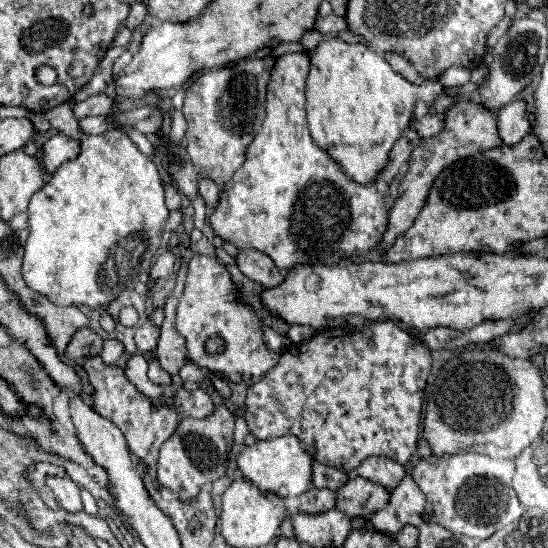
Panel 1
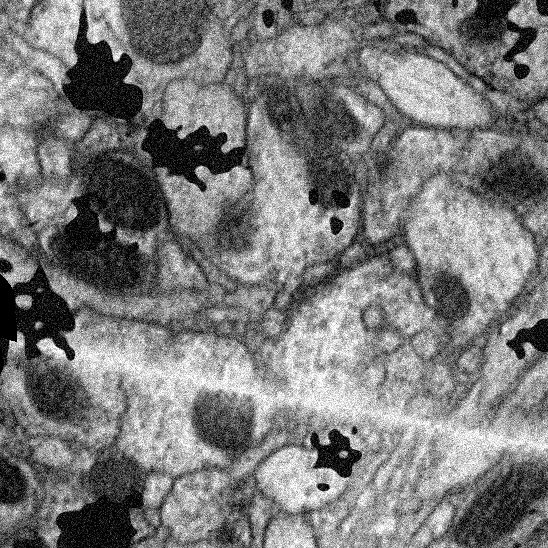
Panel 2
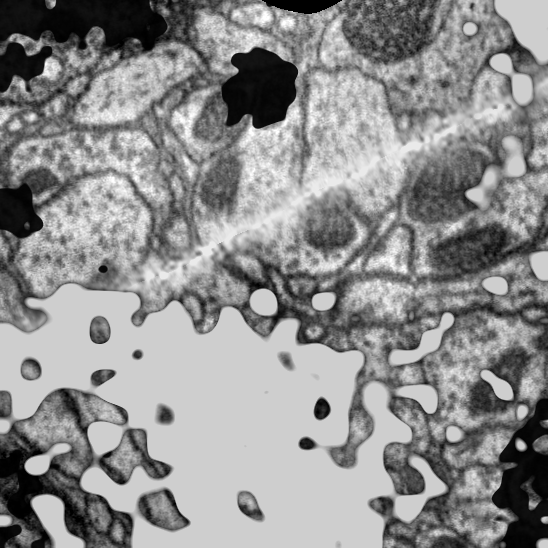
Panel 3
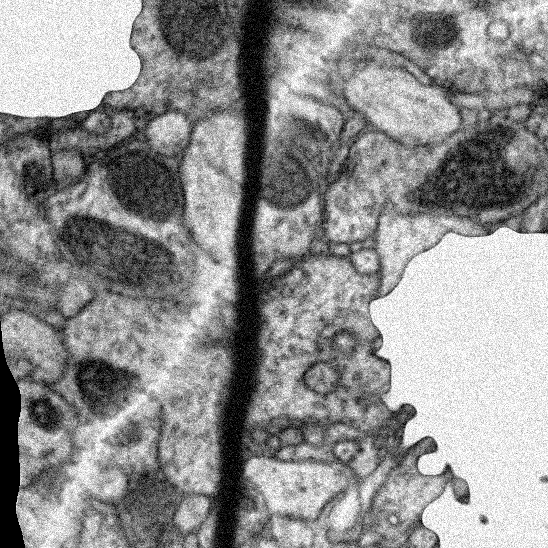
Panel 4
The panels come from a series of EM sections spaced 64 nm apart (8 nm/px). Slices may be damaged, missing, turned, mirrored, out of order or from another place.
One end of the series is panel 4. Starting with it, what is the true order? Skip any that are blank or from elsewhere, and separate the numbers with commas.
4, 2, 3, 1

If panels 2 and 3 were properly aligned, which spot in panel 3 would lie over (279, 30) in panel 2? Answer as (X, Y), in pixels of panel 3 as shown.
(272, 30)

